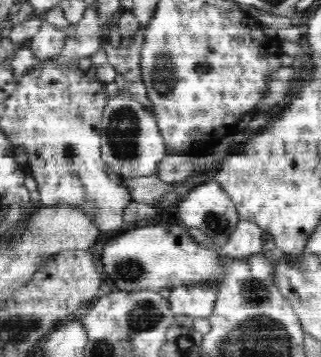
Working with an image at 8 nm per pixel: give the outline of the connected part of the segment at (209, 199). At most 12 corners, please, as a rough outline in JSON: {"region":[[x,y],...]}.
{"region":[[217,181],[181,198],[184,227],[223,247],[240,216]]}

